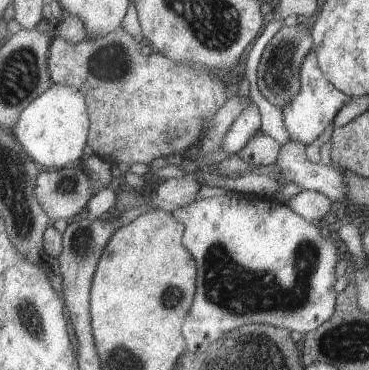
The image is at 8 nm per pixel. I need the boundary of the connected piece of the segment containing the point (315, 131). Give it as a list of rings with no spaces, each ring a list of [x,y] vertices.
[[[311,50],[307,54],[307,58],[303,60],[301,66],[301,90],[299,94],[293,98],[293,102],[289,102],[283,108],[285,126],[289,130],[291,141],[301,142],[307,146],[315,142],[319,136],[332,132],[333,119],[337,116],[337,112],[350,101],[342,90],[333,86],[327,80],[326,74],[323,74],[322,67],[319,64],[318,54],[315,50]]]

